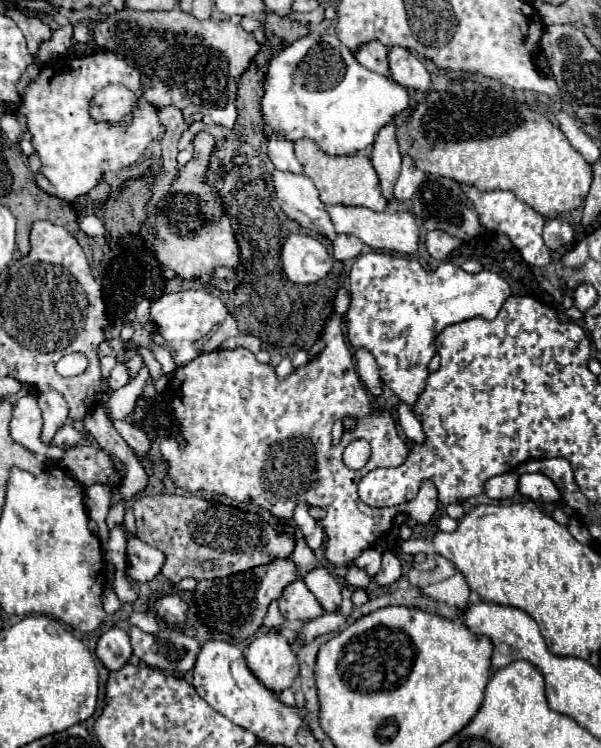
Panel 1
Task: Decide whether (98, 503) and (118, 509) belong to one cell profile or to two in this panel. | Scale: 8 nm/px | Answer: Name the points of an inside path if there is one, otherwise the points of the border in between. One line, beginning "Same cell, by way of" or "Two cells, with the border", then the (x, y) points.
Two cells, with the border (110, 531), (108, 529), (108, 525), (106, 525), (105, 520), (109, 508), (112, 506)

